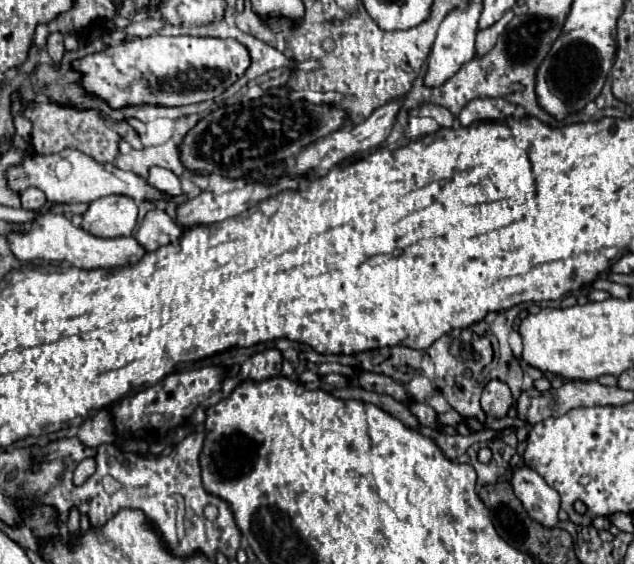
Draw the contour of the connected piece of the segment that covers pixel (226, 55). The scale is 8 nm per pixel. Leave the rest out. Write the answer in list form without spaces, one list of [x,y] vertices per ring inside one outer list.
[[[193,35],[135,37],[123,45],[107,47],[101,53],[75,61],[75,69],[83,73],[81,85],[115,109],[143,103],[175,107],[215,99],[239,81],[249,65],[251,55],[237,39]]]

